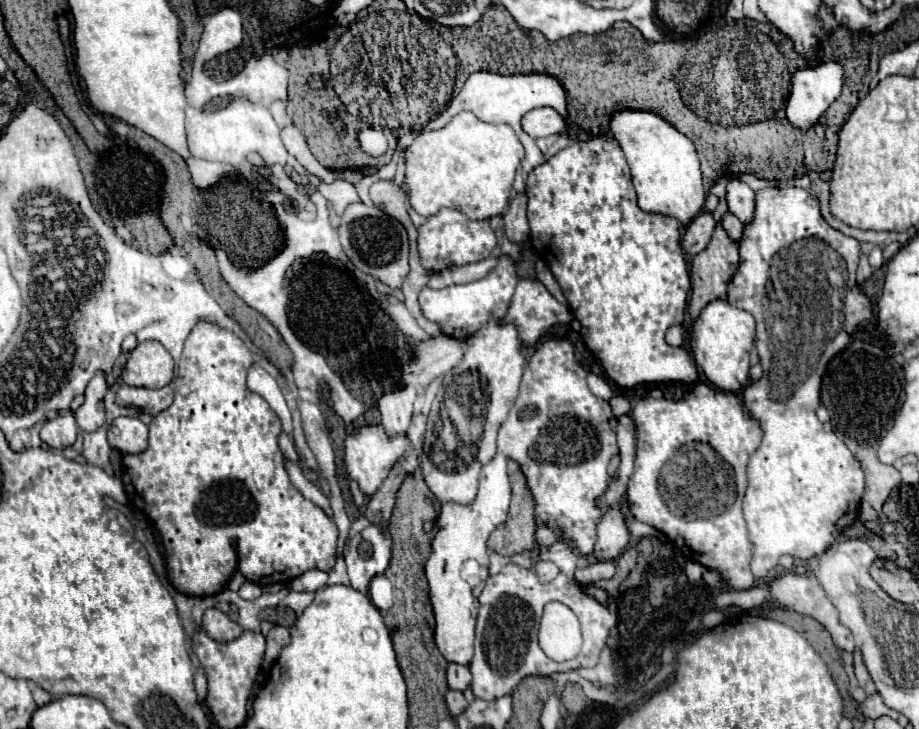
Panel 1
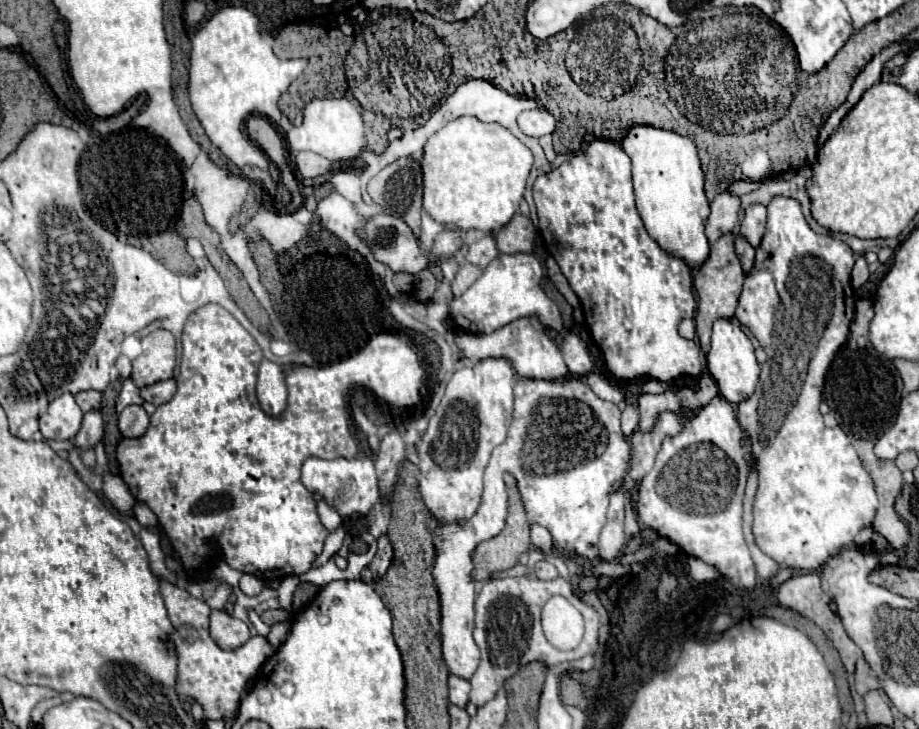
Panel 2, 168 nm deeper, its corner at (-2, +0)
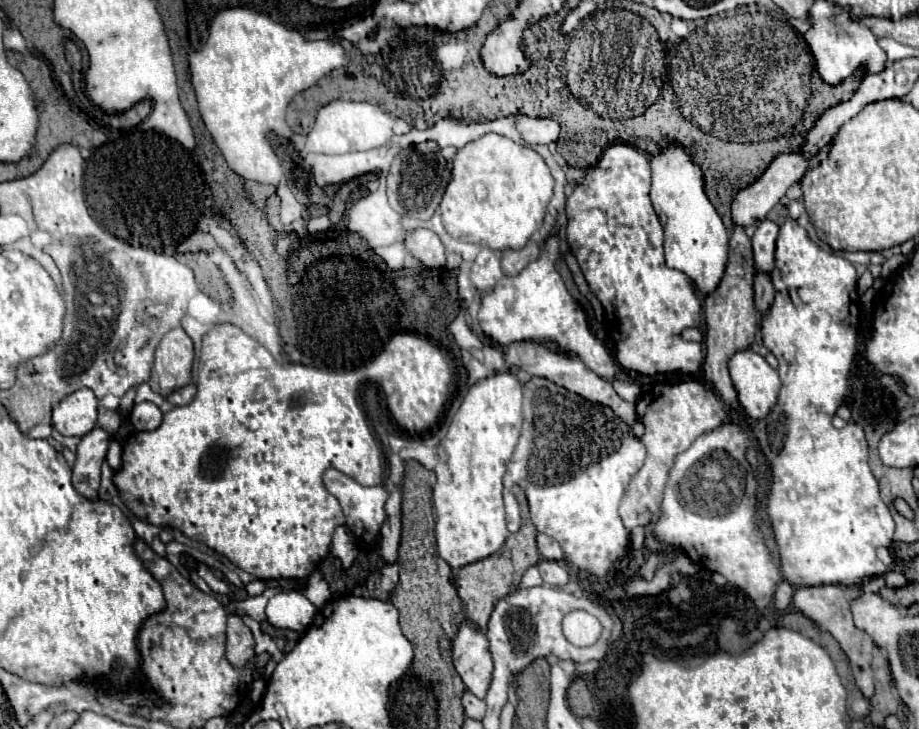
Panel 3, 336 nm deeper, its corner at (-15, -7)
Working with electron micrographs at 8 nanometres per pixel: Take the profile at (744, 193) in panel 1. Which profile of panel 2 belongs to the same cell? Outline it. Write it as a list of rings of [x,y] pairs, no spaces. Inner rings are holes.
[[[750,204],[744,210],[744,220],[740,222],[740,234],[756,248],[762,240],[766,224],[766,206],[764,204]]]

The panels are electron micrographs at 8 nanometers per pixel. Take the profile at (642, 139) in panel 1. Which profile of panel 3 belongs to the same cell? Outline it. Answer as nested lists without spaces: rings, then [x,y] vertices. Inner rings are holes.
[[[669,145],[665,151],[653,157],[651,169],[651,201],[665,229],[665,261],[671,269],[683,271],[703,295],[709,295],[723,277],[729,235],[703,191],[703,173],[681,145]]]

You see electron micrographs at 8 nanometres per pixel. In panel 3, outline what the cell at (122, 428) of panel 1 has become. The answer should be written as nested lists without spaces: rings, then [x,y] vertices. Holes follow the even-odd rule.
[[[151,401],[137,403],[131,411],[131,423],[137,431],[153,431],[161,425],[161,421],[163,421],[163,413]]]

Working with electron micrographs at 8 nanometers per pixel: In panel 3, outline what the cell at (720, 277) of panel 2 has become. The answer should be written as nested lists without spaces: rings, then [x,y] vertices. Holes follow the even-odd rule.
[[[735,225],[733,237],[729,241],[729,263],[725,269],[725,275],[719,283],[719,287],[705,297],[705,361],[703,361],[703,375],[713,383],[717,393],[721,395],[723,403],[735,411],[739,407],[737,401],[737,391],[731,383],[729,375],[729,359],[743,349],[749,349],[755,341],[755,331],[757,331],[757,321],[759,313],[753,303],[753,249],[751,241],[745,235],[745,229]]]

